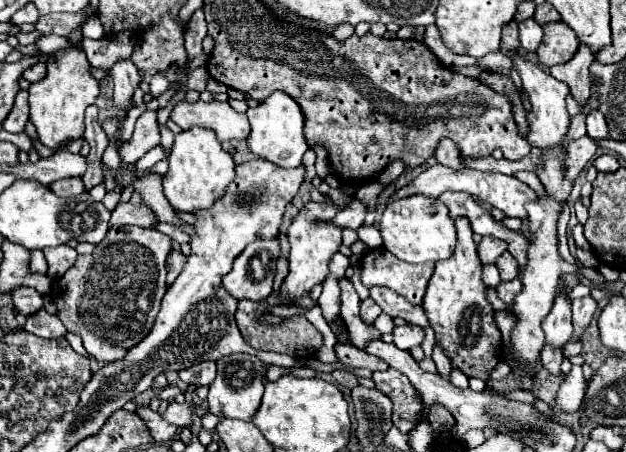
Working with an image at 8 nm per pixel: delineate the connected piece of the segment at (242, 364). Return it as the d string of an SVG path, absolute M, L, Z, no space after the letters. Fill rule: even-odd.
M238 353L238 355L226 355L226 359L218 359L218 375L214 383L210 385L208 393L208 407L210 413L218 415L220 421L224 419L240 419L240 421L252 421L256 415L260 401L248 401L248 385L250 387L262 387L262 367L256 365L254 357L248 357L248 353ZM252 359L254 365L248 363Z

